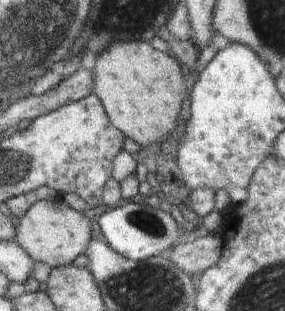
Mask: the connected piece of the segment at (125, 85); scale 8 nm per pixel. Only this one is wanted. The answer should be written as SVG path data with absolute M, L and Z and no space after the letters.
M118 41L104 53L96 55L91 63L94 75L92 94L102 103L110 123L125 137L141 147L151 147L158 141L170 137L188 89L182 79L184 65L170 52L155 49L148 41Z

